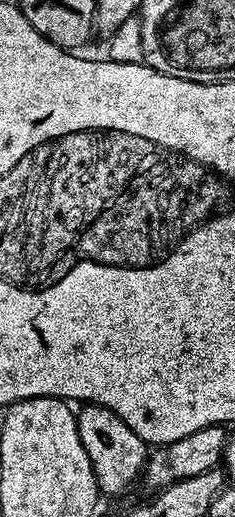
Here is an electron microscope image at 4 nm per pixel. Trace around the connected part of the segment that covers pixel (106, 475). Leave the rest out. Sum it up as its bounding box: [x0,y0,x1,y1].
[77,403,148,496]

